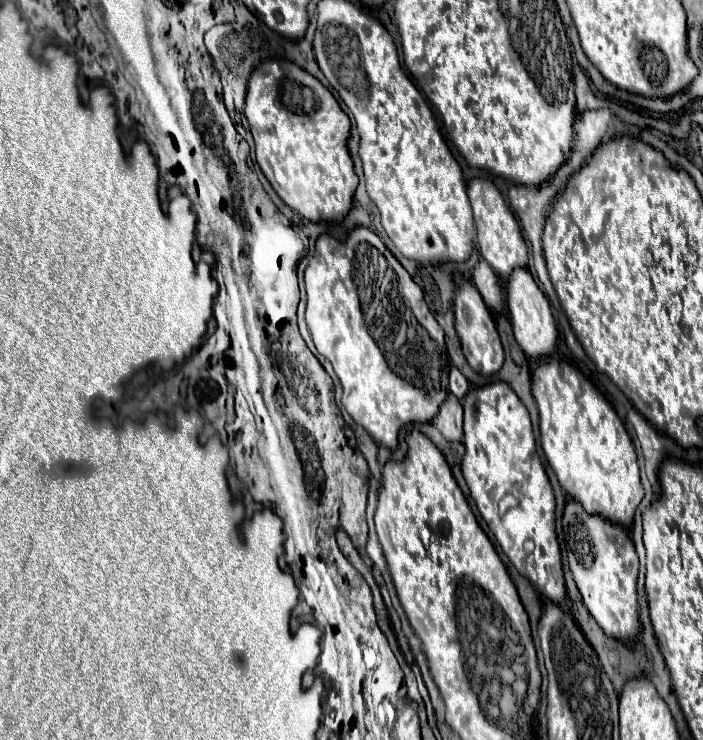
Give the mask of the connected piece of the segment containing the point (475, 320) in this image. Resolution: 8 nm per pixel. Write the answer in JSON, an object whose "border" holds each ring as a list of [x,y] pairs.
{"border":[[[455,273],[455,287],[457,287],[455,289],[455,329],[461,339],[465,359],[473,367],[473,371],[477,371],[481,375],[493,375],[503,367],[503,361],[505,361],[501,339],[495,329],[493,317],[481,297],[481,293],[461,273]]]}

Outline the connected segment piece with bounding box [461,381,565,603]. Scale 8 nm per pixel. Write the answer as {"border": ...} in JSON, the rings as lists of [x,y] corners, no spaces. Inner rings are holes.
{"border":[[[503,381],[471,389],[463,399],[463,409],[463,443],[467,451],[461,469],[481,517],[517,571],[527,577],[541,595],[561,603],[565,599],[565,581],[561,571],[561,550],[555,537],[555,497],[535,449],[529,411]],[[507,493],[517,497],[517,505],[501,513],[499,501]],[[528,540],[534,543],[532,553],[525,551],[524,544]]]}

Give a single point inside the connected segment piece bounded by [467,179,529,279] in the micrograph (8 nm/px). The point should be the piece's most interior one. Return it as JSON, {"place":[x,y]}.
{"place":[499,240]}

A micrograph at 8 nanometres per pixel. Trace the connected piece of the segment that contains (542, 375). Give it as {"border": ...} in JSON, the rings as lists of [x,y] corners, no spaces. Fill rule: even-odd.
{"border":[[[543,361],[533,371],[533,397],[541,417],[541,445],[561,487],[575,501],[581,501],[589,515],[601,515],[611,523],[631,527],[635,509],[643,499],[641,475],[633,441],[615,409],[595,391],[587,389],[587,379],[573,367],[557,361]]]}

